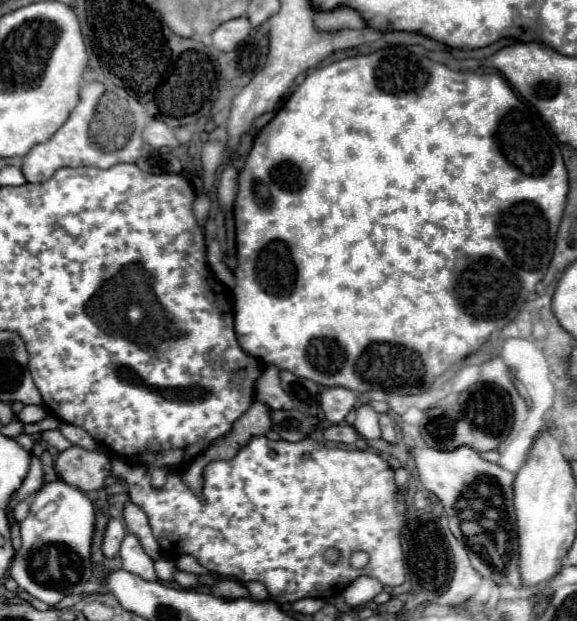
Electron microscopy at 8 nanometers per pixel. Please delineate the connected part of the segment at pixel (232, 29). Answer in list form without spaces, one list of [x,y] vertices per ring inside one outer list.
[[[247,17],[231,19],[223,25],[219,25],[211,33],[211,45],[215,45],[215,49],[219,49],[219,51],[233,51],[233,49],[237,49],[237,45],[241,41],[247,39],[249,33],[251,33],[251,25],[249,25]]]

